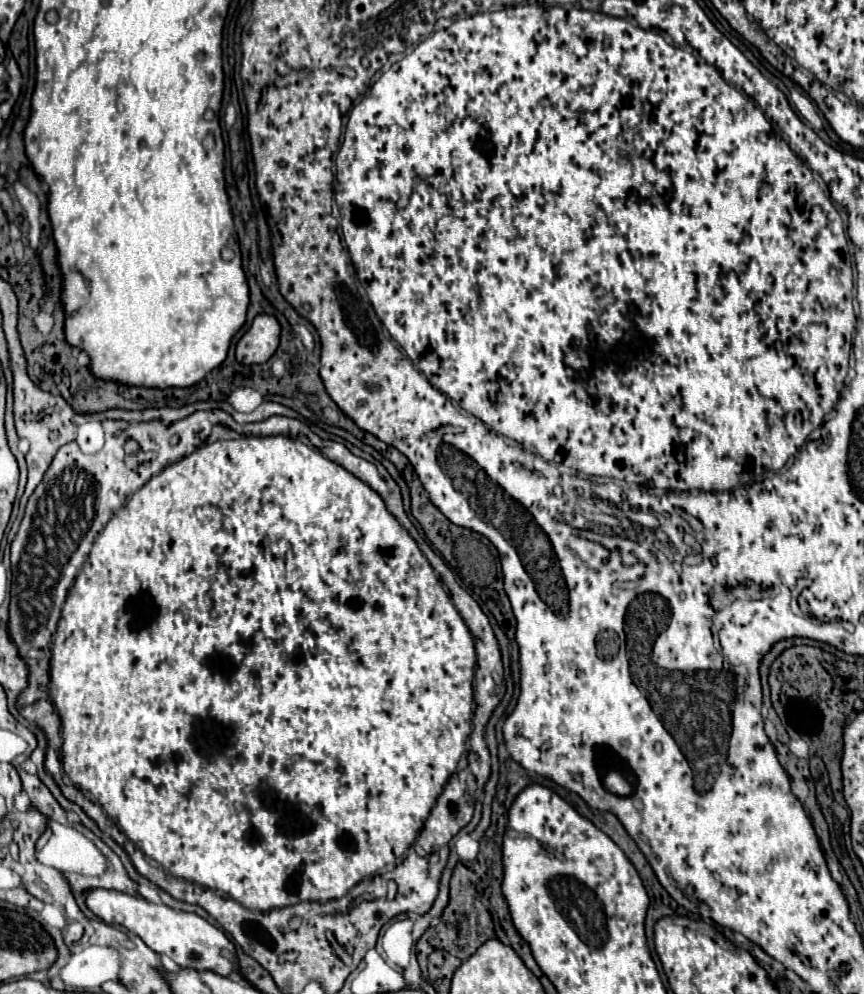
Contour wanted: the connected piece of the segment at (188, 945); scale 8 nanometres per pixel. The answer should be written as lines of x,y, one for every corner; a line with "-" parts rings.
90,889
86,891
86,907
110,925
124,925
128,931
136,933
152,951
160,955
168,955
180,967
190,967
196,971
214,971
218,975
228,977
230,973
238,973
238,959
234,945
226,939
226,935
212,927
208,921
198,917
196,913
176,911
162,903
150,903
138,895
120,893
114,889

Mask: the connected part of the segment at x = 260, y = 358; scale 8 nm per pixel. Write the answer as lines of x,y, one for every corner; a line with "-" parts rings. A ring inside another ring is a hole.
258,315
252,327
236,343
236,361
244,365
266,363
278,347
278,337
278,321
272,315

